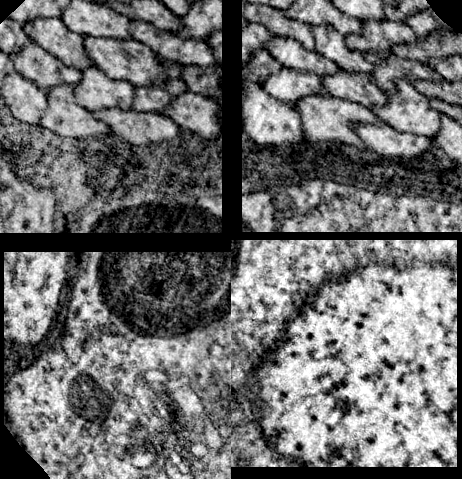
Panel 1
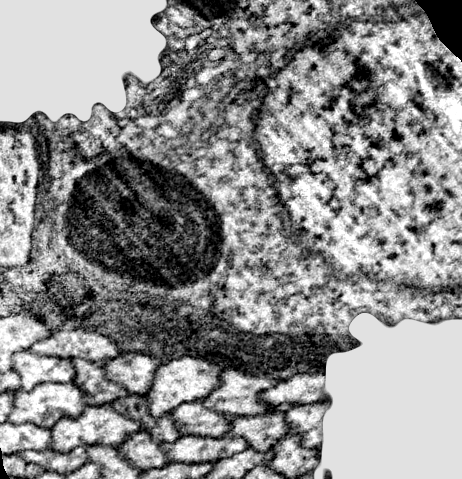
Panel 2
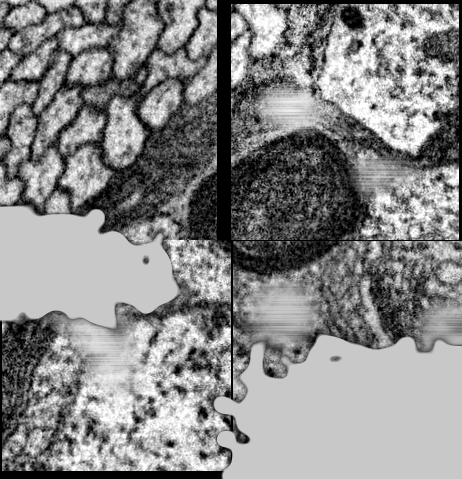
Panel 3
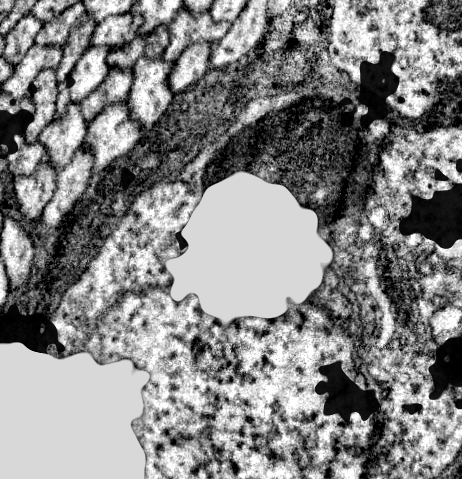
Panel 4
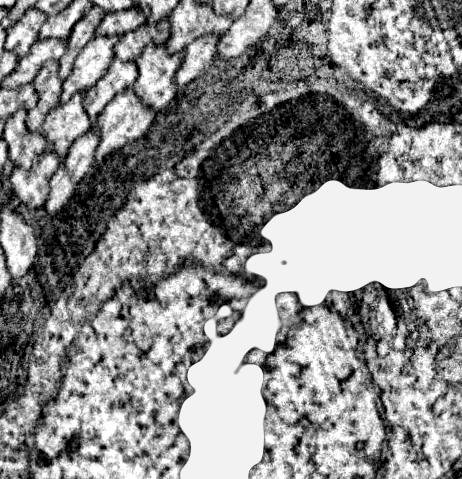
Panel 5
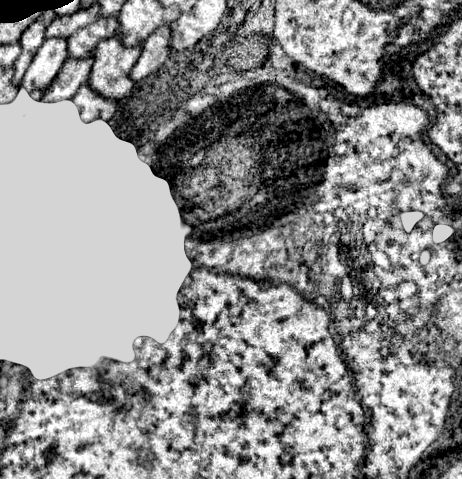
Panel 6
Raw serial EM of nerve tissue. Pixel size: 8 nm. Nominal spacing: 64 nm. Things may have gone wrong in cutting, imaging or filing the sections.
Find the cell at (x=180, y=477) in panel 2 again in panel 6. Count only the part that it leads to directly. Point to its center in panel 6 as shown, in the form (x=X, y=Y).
(x=33, y=38)

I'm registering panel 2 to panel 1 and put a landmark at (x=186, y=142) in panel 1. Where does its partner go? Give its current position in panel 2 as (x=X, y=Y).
(x=142, y=340)

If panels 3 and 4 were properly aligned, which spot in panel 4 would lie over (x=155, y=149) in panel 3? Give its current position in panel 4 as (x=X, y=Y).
(x=174, y=122)

